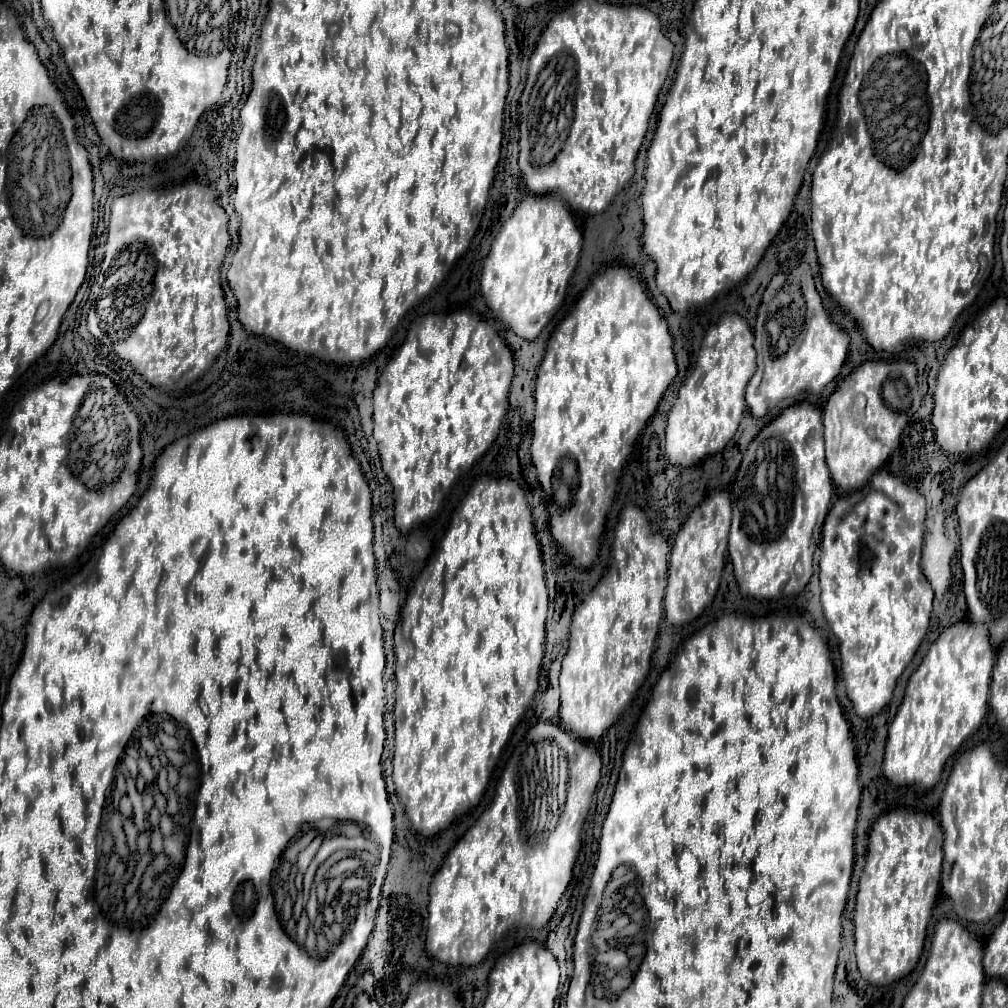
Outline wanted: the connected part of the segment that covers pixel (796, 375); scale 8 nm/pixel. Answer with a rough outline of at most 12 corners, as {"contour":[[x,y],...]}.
{"contour":[[805,264],[771,278],[753,334],[755,418],[841,372],[847,330]]}

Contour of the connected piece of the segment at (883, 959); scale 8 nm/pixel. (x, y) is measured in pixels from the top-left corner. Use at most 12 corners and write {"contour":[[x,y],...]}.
{"contour":[[885,812],[855,904],[861,976],[887,986],[923,952],[943,830]]}

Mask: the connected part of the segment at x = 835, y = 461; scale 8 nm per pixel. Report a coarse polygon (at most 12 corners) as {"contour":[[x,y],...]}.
{"contour":[[867,360],[827,400],[825,454],[863,488],[919,410],[917,366]]}

